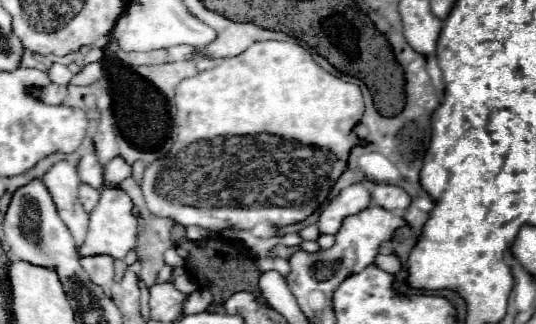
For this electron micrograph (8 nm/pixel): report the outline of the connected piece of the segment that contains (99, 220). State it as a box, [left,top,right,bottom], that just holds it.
[79,190,139,260]

